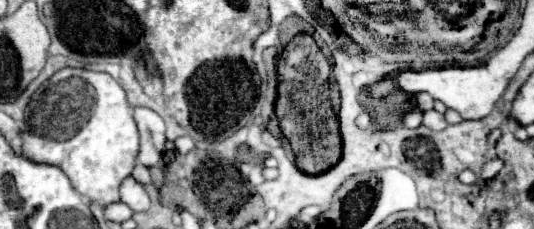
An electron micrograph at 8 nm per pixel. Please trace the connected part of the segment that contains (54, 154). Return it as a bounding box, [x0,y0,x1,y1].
[22,68,140,208]

